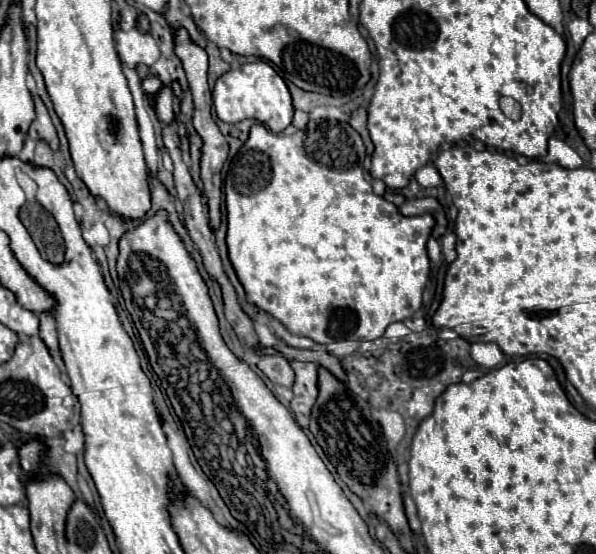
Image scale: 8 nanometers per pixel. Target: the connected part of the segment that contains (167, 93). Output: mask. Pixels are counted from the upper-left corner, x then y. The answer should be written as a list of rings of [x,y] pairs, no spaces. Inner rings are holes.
[[[163,86],[161,92],[157,92],[157,100],[153,100],[153,108],[157,118],[163,124],[173,124],[177,120],[177,112],[173,108],[173,90],[169,86]]]

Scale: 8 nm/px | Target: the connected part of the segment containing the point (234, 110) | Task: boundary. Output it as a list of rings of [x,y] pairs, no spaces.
[[[263,60],[243,64],[237,70],[225,72],[213,88],[213,106],[219,120],[237,124],[245,118],[259,120],[271,132],[283,132],[293,120],[293,102],[283,78]]]

